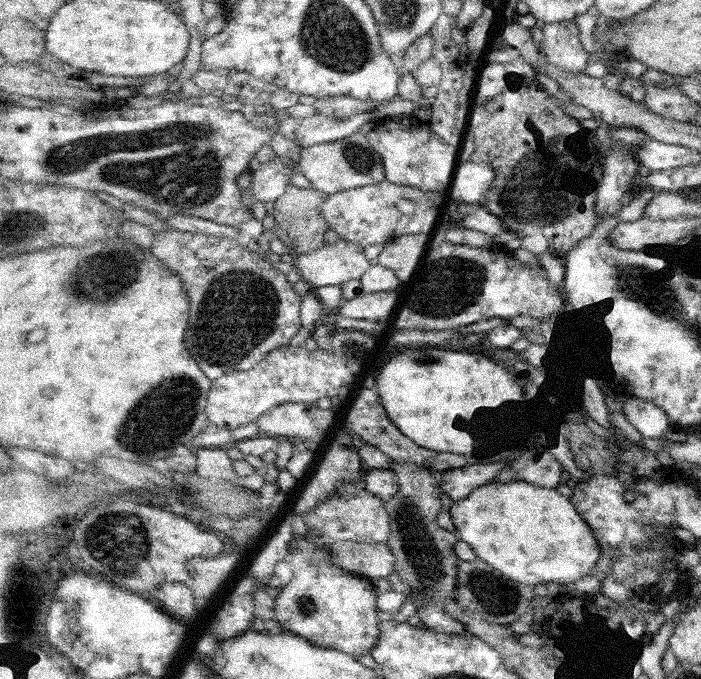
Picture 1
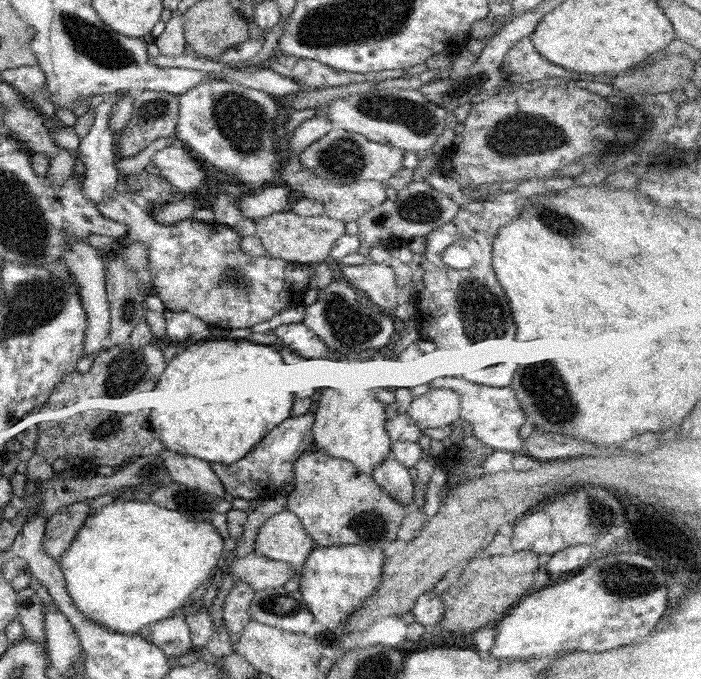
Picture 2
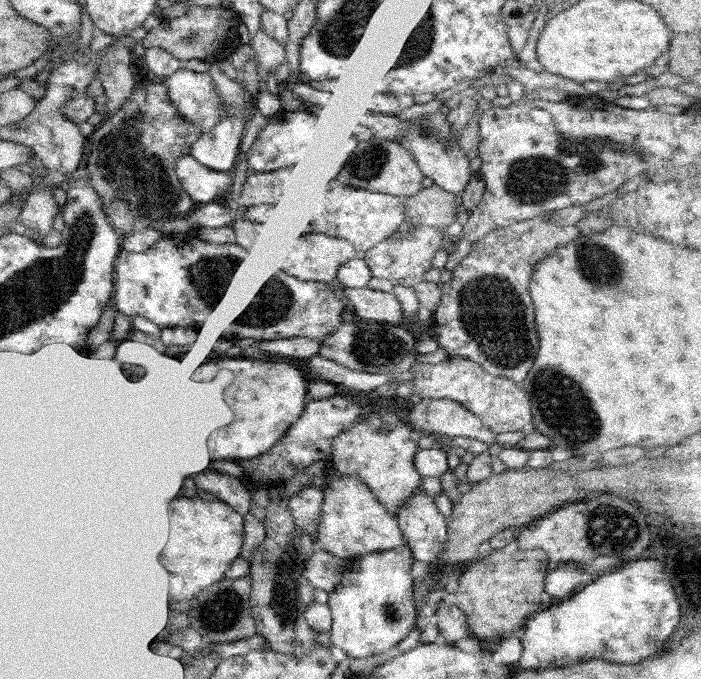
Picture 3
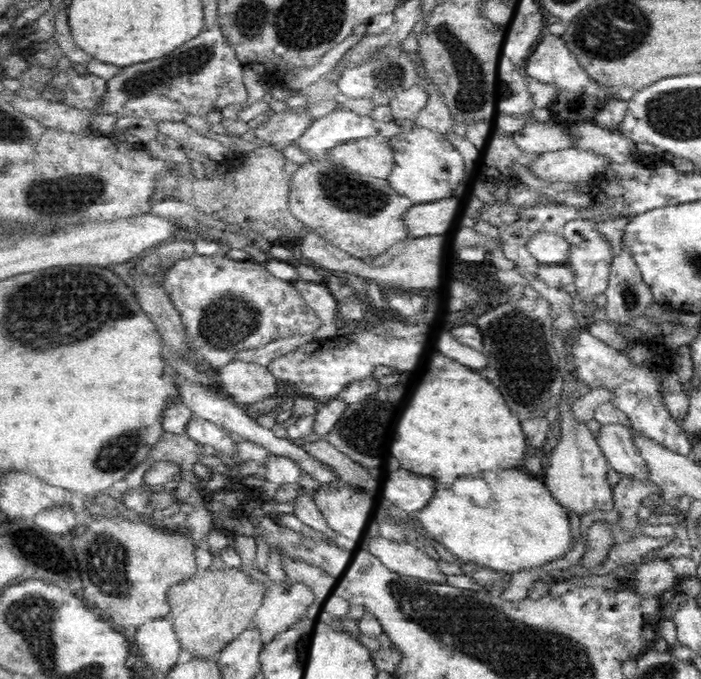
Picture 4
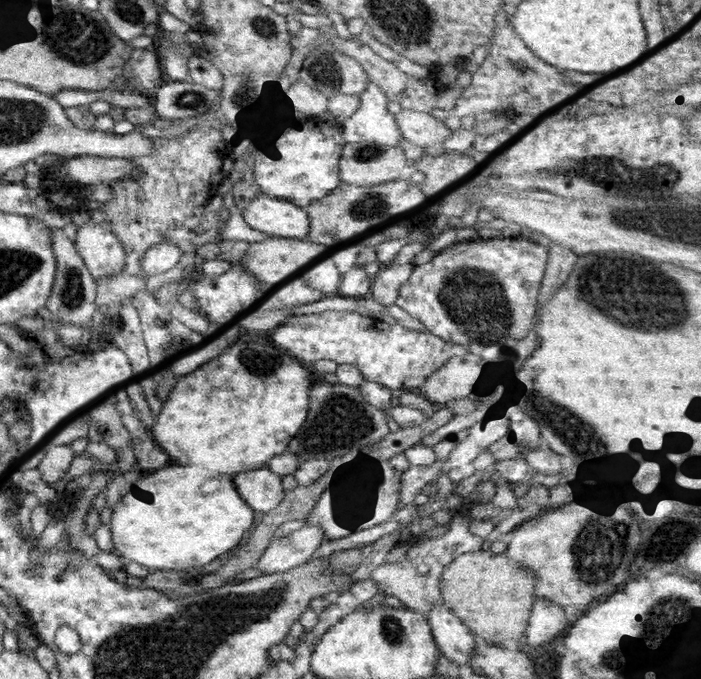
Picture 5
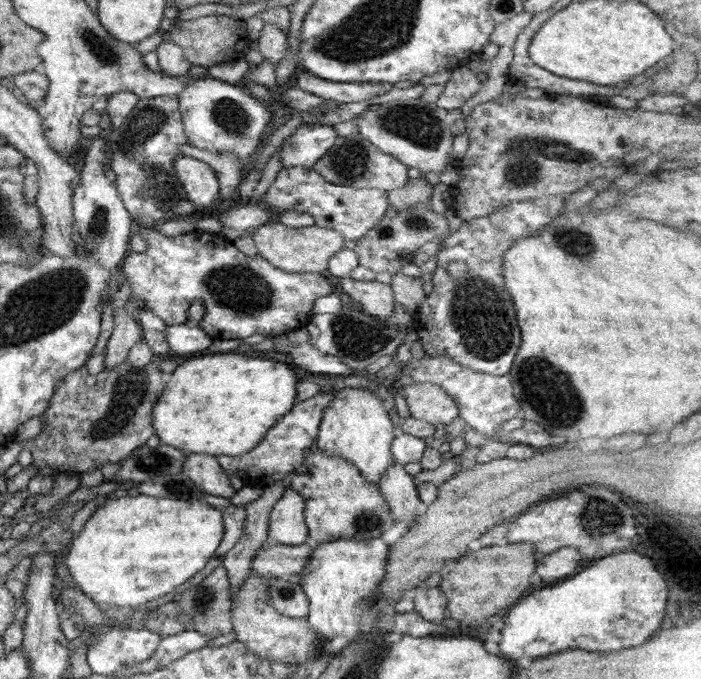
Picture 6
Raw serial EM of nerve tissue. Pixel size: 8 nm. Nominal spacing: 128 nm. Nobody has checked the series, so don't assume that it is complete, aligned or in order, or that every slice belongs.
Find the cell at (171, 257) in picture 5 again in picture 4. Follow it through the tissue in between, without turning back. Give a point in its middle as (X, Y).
(548, 248)

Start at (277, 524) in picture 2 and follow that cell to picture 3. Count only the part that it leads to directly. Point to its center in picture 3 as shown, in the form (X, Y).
(304, 507)

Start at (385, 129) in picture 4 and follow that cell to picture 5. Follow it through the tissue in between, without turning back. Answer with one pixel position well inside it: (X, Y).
(372, 123)

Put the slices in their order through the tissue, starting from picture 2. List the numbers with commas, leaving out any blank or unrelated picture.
2, 6, 3, 1, 5, 4

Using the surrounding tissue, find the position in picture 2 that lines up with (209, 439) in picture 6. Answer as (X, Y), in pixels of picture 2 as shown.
(211, 449)

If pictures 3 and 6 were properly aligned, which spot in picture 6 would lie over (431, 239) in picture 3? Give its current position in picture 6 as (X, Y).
(417, 232)

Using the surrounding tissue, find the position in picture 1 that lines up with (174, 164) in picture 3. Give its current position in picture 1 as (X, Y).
(502, 164)

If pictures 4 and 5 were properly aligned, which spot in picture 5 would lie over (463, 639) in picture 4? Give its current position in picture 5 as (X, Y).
(225, 637)

